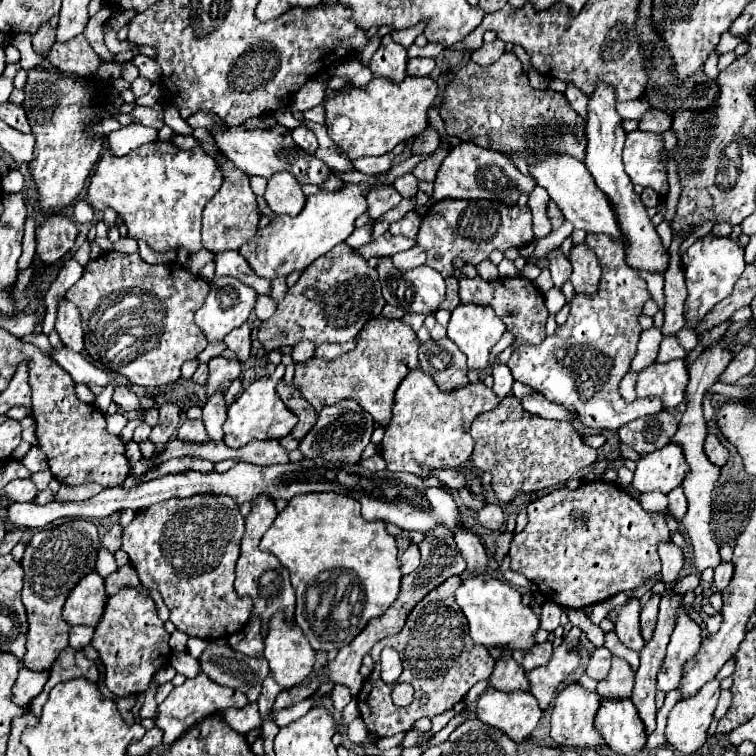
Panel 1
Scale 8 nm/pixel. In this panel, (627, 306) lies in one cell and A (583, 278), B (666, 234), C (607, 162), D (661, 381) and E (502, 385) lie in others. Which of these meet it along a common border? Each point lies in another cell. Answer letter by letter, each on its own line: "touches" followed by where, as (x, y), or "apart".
A: touches (600, 271)
B: apart
C: touches (627, 261)
D: touches (655, 397)
E: touches (511, 372)

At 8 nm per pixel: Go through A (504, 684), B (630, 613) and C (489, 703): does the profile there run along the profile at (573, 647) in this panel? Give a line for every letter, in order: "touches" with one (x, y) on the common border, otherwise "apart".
A: touches (528, 680)
B: apart
C: touches (536, 699)

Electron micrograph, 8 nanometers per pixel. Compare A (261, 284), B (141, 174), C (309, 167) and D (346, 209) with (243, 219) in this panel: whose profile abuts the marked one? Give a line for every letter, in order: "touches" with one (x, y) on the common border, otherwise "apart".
A: touches (228, 250)
B: touches (209, 200)
C: touches (235, 164)
D: touches (250, 237)

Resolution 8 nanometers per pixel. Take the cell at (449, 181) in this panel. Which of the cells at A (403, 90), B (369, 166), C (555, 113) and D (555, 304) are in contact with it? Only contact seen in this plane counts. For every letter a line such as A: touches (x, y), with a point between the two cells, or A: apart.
A: apart
B: apart
C: touches (487, 148)
D: apart

